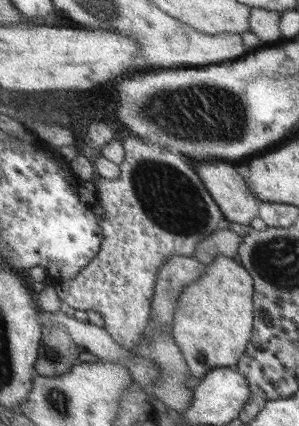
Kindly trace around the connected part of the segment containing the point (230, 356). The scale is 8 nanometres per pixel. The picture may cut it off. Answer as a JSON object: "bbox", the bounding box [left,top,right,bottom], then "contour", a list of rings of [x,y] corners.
{"bbox":[173,255,254,379],"contour":[[[217,255],[203,278],[183,287],[173,321],[175,344],[193,377],[199,379],[210,370],[234,367],[254,336],[254,280],[242,264]]]}

